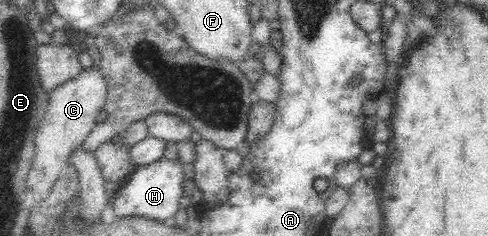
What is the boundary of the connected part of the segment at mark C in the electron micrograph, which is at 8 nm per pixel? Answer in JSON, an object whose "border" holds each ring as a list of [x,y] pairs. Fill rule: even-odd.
{"border":[[[94,45],[88,50],[93,60],[93,65],[82,69],[76,78],[67,80],[62,86],[56,86],[48,93],[48,104],[46,104],[46,116],[38,126],[36,140],[36,150],[32,160],[32,196],[36,200],[42,200],[50,194],[54,184],[58,182],[66,168],[69,166],[70,158],[74,154],[73,150],[80,147],[86,137],[98,123],[98,114],[105,108],[107,99],[107,84],[105,78],[98,68],[101,60],[101,52]]]}

